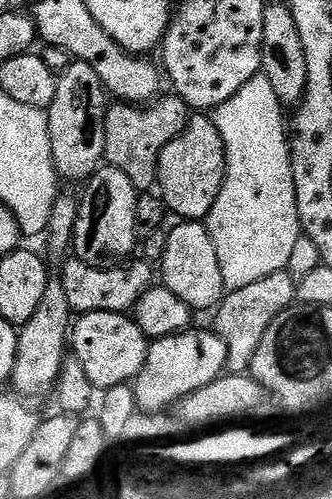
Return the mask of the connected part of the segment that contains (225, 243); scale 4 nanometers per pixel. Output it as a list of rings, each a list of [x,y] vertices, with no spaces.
[[[261,74],[244,82],[244,86],[228,98],[228,102],[212,112],[216,130],[220,130],[220,138],[224,138],[226,147],[226,177],[204,223],[212,238],[212,246],[216,246],[216,258],[220,258],[220,274],[224,274],[224,282],[231,292],[252,286],[252,282],[260,282],[260,278],[268,278],[268,274],[287,271],[291,267],[290,259],[298,248],[298,239],[304,236],[302,220],[298,217],[288,128],[282,125],[282,112],[284,105],[280,98],[276,98],[272,82]]]

